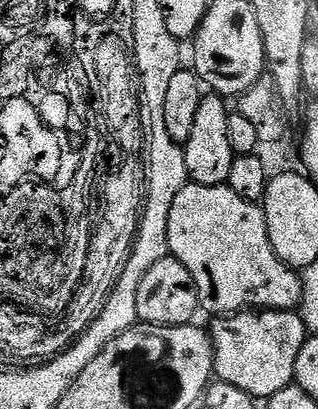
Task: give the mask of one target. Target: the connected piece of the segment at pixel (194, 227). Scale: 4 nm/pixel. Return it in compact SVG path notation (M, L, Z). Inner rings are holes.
M186 184L173 200L172 211L168 211L168 247L170 256L188 267L198 292L198 304L203 310L214 313L210 315L238 315L234 313L249 305L259 305L262 309L290 309L302 300L301 276L285 265L270 245L265 208L253 201L240 199L229 184Z

